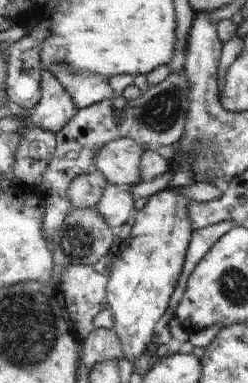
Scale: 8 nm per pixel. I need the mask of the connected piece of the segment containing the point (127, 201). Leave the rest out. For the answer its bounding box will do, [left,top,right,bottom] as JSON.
[96,183,136,229]

